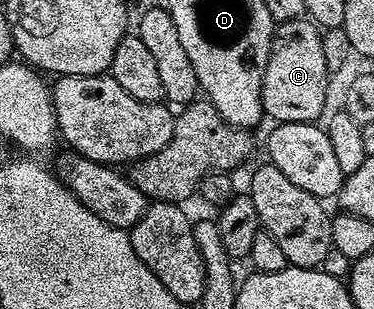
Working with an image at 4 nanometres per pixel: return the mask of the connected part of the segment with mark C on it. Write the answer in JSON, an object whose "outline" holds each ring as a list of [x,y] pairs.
{"outline":[[[299,18],[284,23],[277,23],[272,33],[272,45],[270,46],[270,54],[266,57],[262,64],[262,75],[260,81],[262,82],[262,106],[264,107],[264,116],[270,118],[273,116],[273,121],[285,124],[286,122],[306,122],[307,124],[319,121],[325,115],[324,112],[324,99],[328,96],[328,79],[330,73],[326,66],[326,57],[322,54],[322,38],[320,37],[321,29],[313,24],[307,18]]]}

